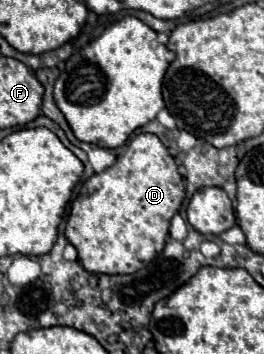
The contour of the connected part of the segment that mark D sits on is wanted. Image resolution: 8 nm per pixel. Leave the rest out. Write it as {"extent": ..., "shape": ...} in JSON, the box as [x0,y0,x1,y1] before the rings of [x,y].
{"extent":[64,134,184,274],"shape":[[[138,134],[128,142],[126,150],[118,156],[114,166],[94,174],[82,184],[78,196],[70,204],[70,216],[64,234],[68,242],[78,250],[78,262],[88,272],[134,274],[162,252],[170,228],[170,218],[178,212],[182,198],[184,180],[178,174],[178,166],[168,154],[166,146],[154,134]]]}

